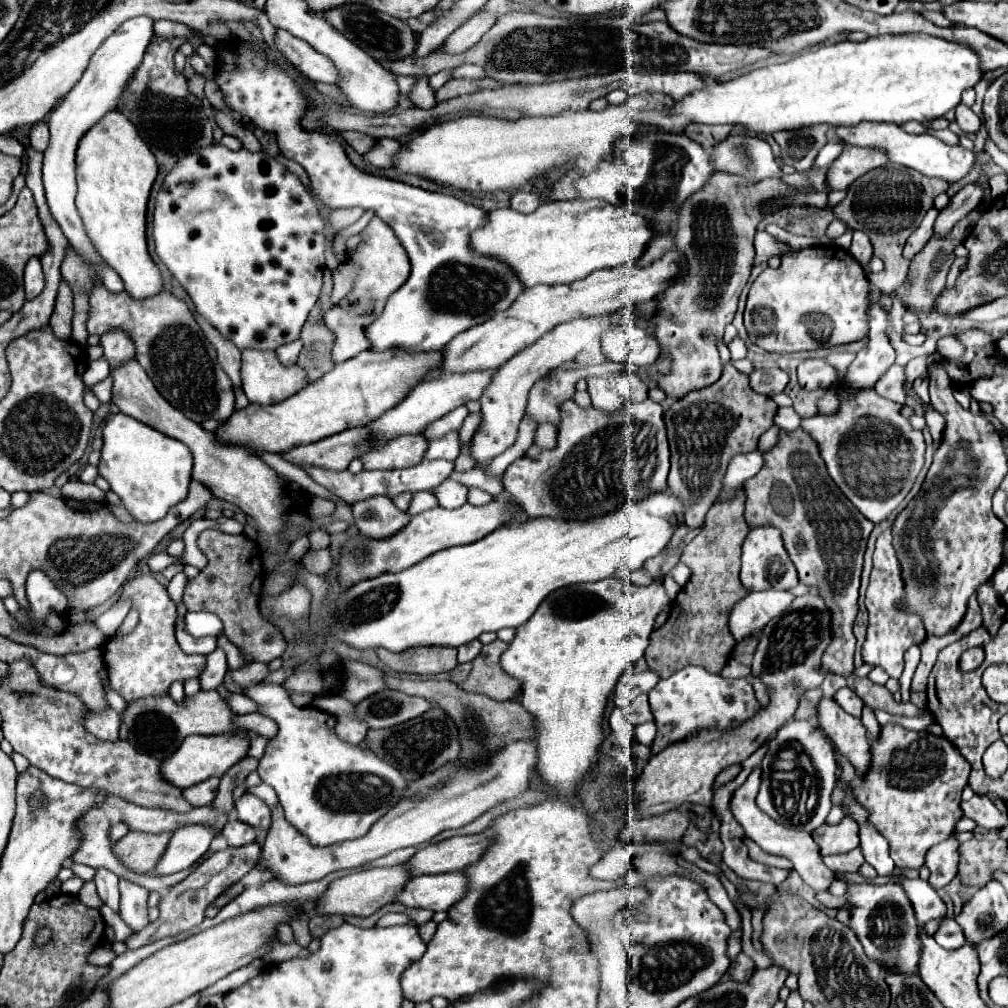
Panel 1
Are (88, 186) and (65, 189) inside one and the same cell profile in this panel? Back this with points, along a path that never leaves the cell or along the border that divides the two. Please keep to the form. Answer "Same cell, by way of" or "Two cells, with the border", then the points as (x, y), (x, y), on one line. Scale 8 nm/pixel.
Two cells, with the border (87, 132), (79, 140), (76, 151), (76, 185), (78, 188), (76, 205), (83, 219), (85, 230), (92, 241)

